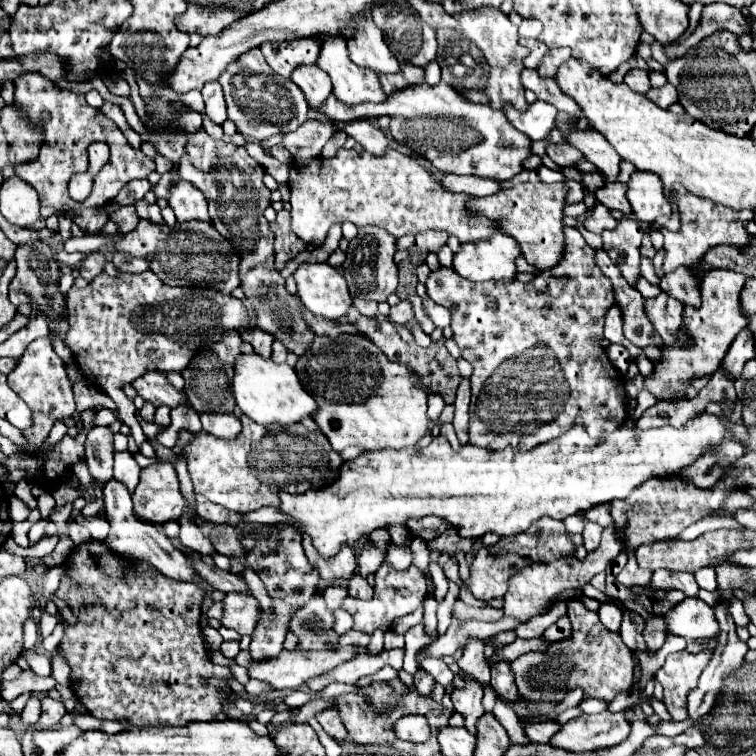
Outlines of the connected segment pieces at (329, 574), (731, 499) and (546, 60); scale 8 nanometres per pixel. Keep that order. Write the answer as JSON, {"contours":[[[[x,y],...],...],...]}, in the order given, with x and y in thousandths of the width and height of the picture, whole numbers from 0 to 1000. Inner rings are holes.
{"contours":[[[[401,709],[401,725],[409,738],[409,743],[422,754],[422,762],[427,767],[443,770],[443,767],[462,767],[472,754],[472,738],[470,730],[462,722],[454,722],[443,738],[422,738],[422,730],[417,722],[411,722],[411,712]]],[[[972,648],[967,653],[962,653],[962,661],[959,661],[959,677],[962,680],[970,680],[975,672],[983,672],[983,669],[993,669],[999,667],[999,659],[993,653],[988,653],[985,648]]],[[[734,63],[734,66],[726,66],[718,77],[716,77],[716,85],[710,87],[710,95],[718,101],[718,103],[734,103],[734,95],[737,95],[737,87],[742,87],[747,79],[755,77],[755,63]]]]}

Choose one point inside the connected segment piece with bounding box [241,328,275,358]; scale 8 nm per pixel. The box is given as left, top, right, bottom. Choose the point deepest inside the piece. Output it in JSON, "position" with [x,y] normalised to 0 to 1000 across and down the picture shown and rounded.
{"position":[343,448]}

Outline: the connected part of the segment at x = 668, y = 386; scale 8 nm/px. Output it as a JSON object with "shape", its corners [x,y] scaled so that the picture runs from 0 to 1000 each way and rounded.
{"shape":[[[938,357],[927,368],[927,405],[906,405],[903,442],[914,442],[914,458],[874,458],[874,474],[864,479],[864,495],[853,500],[853,513],[869,529],[896,532],[906,526],[906,508],[940,497],[956,479],[967,452],[988,431],[988,421],[980,410],[978,389],[988,368],[972,357]]]}

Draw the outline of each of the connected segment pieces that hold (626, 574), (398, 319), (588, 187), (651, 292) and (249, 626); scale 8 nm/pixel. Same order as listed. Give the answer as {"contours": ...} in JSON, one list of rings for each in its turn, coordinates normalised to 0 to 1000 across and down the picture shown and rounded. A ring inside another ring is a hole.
{"contours":[[[[832,733],[832,743],[829,743],[829,749],[819,757],[816,767],[819,767],[824,775],[837,775],[837,772],[853,775],[853,772],[858,772],[861,762],[864,762],[864,757],[861,757],[861,754],[851,754],[851,751],[845,751],[840,735]]],[[[530,397],[525,405],[520,405],[515,410],[515,426],[520,429],[538,429],[538,426],[546,426],[546,410],[544,410],[544,402],[538,397]]],[[[782,228],[782,230],[774,230],[774,233],[771,233],[769,246],[774,249],[774,257],[787,257],[792,249],[800,246],[800,235],[798,235],[798,230],[792,230],[792,228]]],[[[847,368],[841,376],[841,382],[845,384],[852,394],[864,394],[874,386],[870,377],[862,377],[852,368]]],[[[306,783],[298,786],[292,802],[295,802],[295,815],[292,815],[295,828],[313,833],[319,841],[335,839],[337,825],[343,820],[343,802],[337,788]]]]}

